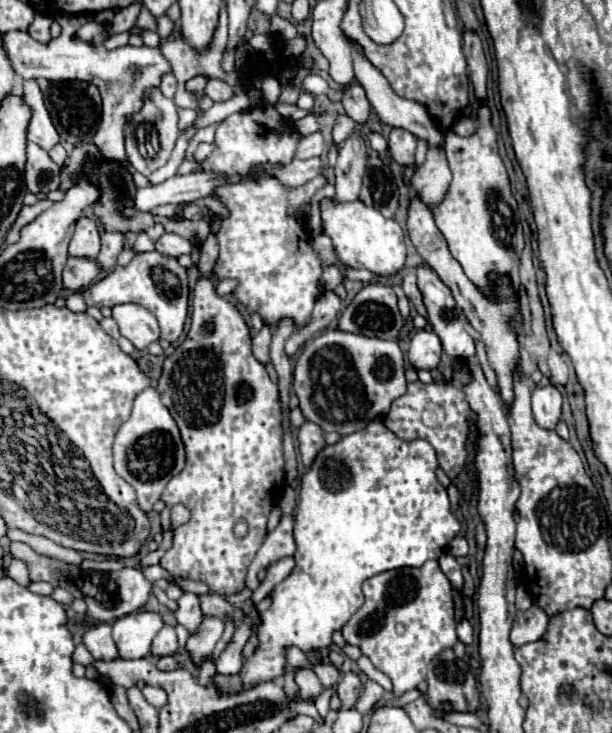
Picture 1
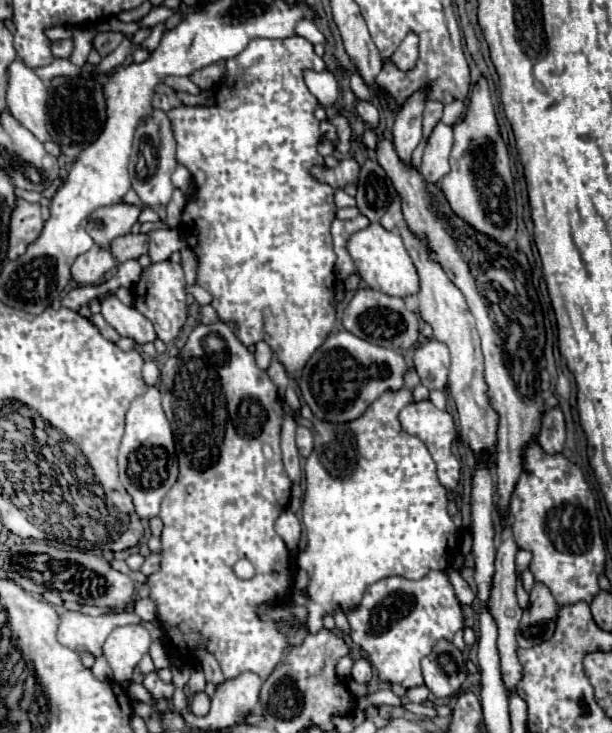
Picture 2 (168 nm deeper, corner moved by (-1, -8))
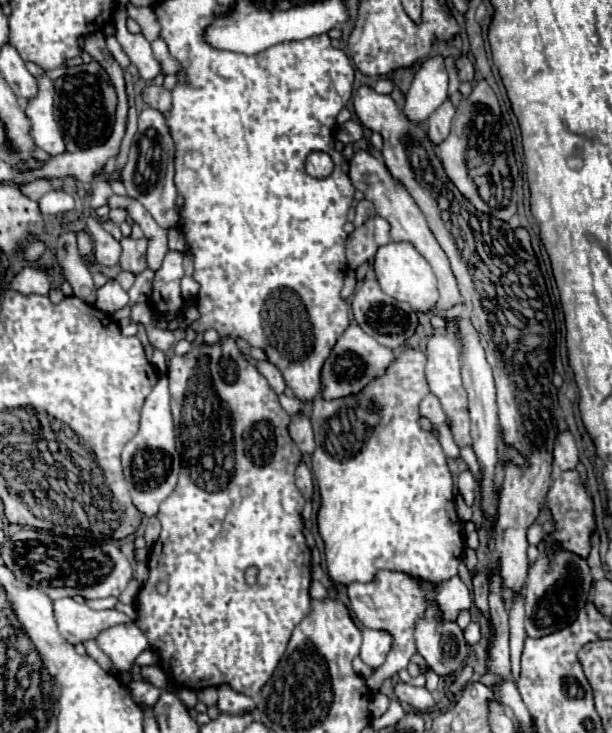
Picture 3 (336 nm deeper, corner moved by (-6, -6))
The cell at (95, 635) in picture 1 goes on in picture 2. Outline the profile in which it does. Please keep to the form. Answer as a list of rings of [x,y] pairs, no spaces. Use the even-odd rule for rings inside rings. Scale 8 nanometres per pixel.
[[[65,611],[61,615],[57,639],[77,653],[91,653],[93,657],[101,657],[103,643],[109,633],[119,625],[129,625],[137,621],[141,619],[131,611],[107,613],[99,617],[89,617],[79,611]]]

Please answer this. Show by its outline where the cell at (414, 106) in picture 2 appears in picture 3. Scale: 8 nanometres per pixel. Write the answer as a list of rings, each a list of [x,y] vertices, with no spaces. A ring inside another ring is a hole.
[[[434,55],[422,61],[414,75],[414,81],[406,95],[406,115],[410,121],[426,121],[438,105],[448,97],[448,73],[444,67],[444,57]]]

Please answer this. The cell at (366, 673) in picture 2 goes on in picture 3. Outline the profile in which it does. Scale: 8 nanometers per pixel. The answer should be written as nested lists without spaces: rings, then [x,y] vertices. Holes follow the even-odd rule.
[[[364,629],[364,641],[362,641],[362,651],[360,651],[362,661],[374,669],[380,667],[392,649],[392,639],[394,637],[388,631]]]

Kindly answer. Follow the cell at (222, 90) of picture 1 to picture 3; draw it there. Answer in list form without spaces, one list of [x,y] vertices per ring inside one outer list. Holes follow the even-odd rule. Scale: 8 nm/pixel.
[[[126,7],[117,10],[114,15],[114,25],[116,28],[116,39],[120,41],[124,53],[128,55],[128,59],[138,67],[140,75],[150,81],[156,75],[160,75],[160,64],[153,57],[150,43],[146,41],[146,37],[142,33],[130,33],[126,29]]]

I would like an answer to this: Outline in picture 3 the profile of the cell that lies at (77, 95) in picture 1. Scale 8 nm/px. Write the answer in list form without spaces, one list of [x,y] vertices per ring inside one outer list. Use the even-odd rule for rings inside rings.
[[[96,61],[72,67],[68,69],[66,75],[56,79],[54,115],[58,117],[58,125],[66,141],[66,151],[80,151],[106,143],[114,127],[114,113],[116,113],[116,91],[106,71]]]

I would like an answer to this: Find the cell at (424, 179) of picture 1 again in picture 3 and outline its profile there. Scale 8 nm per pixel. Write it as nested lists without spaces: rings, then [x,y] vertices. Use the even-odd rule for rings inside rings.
[[[446,99],[426,121],[426,129],[430,133],[430,139],[434,143],[442,143],[446,139],[446,133],[450,133],[450,125],[452,125],[452,117],[454,117],[454,105],[450,99]]]

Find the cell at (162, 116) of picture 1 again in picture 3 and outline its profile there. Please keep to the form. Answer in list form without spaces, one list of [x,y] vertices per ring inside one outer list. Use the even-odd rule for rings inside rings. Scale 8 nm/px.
[[[146,107],[138,115],[138,133],[134,135],[132,147],[130,147],[130,159],[122,171],[122,179],[126,185],[126,193],[138,201],[150,211],[154,221],[170,229],[178,223],[178,211],[176,211],[176,185],[174,185],[174,141],[170,137],[168,125],[164,121],[164,115],[156,109]]]

